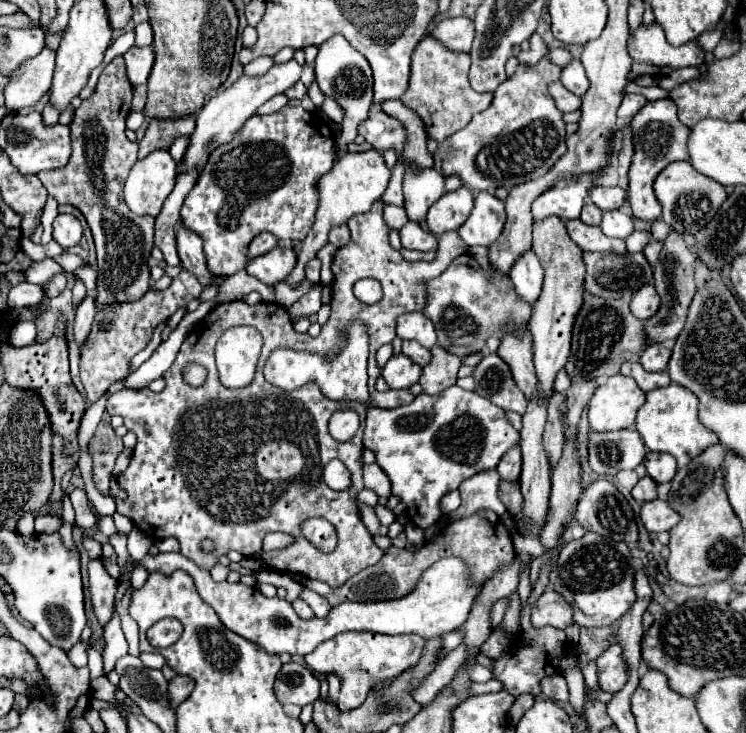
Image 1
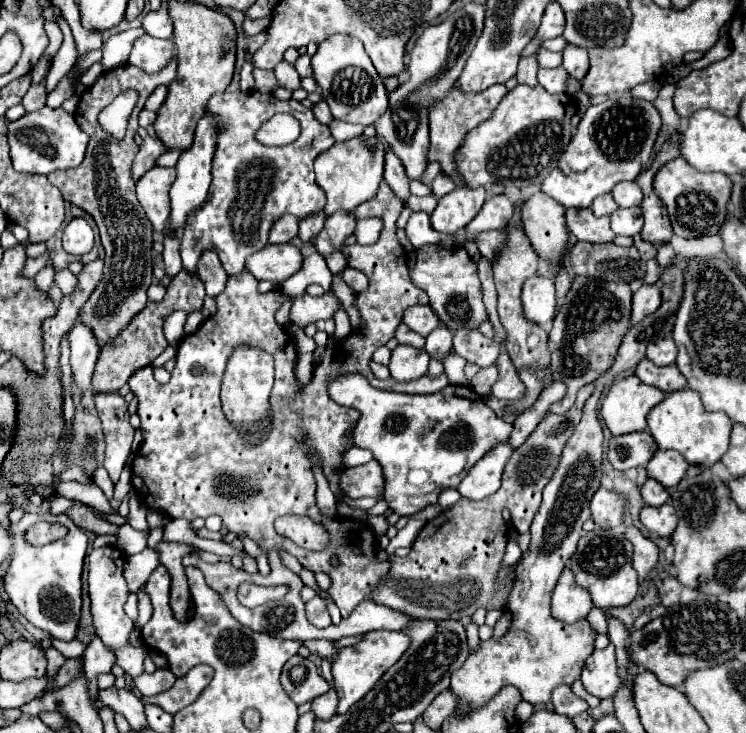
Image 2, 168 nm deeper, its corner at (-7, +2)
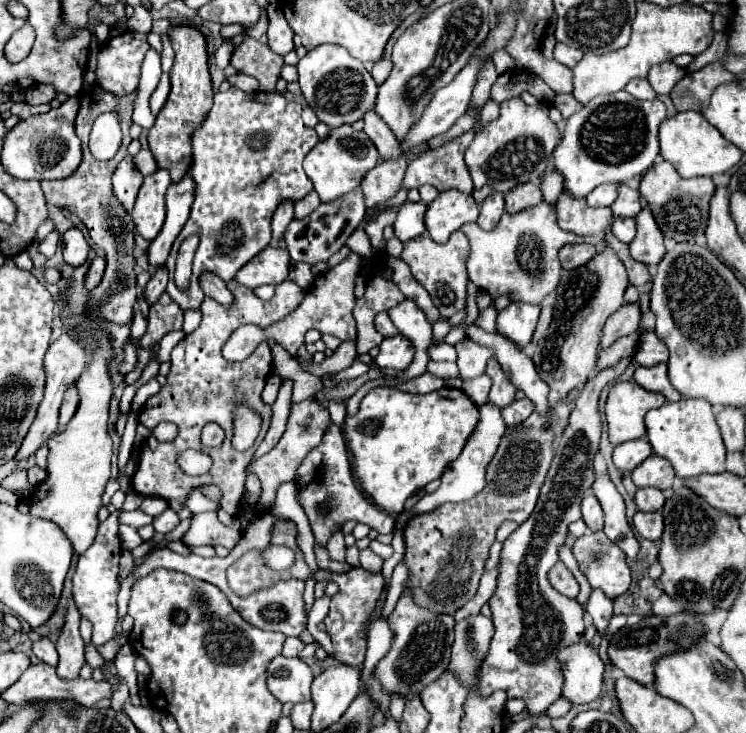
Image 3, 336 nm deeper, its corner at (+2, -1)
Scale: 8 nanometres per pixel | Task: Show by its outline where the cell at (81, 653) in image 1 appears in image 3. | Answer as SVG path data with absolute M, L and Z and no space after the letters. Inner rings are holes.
M35 663L31 665L15 685L11 685L7 691L1 693L1 697L7 703L25 703L31 699L73 699L85 707L95 707L95 703L103 697L111 697L111 687L107 681L95 681L95 679L59 679L59 675L55 673L55 667L47 665L47 663Z

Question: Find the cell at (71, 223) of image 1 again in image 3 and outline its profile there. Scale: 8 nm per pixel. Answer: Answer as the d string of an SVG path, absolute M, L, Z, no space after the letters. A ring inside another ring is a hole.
M69 229L63 235L63 257L69 265L73 265L73 267L83 265L89 257L89 251L91 251L91 247L79 229Z

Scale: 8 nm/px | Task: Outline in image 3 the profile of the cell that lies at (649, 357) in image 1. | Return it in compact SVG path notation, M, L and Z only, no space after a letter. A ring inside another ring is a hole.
M653 331L643 333L639 339L637 353L635 353L635 361L643 367L651 367L651 365L663 363L667 359L669 359L667 345L661 339L657 339L657 335Z

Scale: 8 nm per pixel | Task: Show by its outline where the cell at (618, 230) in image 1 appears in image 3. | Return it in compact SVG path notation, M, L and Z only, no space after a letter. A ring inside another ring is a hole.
M617 217L615 223L611 225L611 231L613 235L623 241L623 243L631 243L633 237L635 237L635 219L623 219L623 217Z

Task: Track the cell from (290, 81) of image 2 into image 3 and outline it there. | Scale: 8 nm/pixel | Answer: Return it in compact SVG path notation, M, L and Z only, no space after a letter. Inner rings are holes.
M243 33L241 45L233 49L231 65L239 73L255 77L261 83L261 91L273 91L283 67L283 57L275 55L265 43L259 43Z

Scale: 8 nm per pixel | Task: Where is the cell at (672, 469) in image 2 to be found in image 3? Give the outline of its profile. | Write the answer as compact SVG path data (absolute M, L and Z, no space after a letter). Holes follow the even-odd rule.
M651 455L631 473L633 483L637 487L655 487L655 489L669 489L675 481L675 471L667 459L659 455Z

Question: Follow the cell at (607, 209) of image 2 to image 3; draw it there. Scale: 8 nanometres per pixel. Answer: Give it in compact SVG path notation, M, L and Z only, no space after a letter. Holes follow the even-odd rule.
M605 183L595 187L595 191L591 191L591 195L587 195L587 203L591 203L591 207L609 207L613 205L613 201L617 199L617 187L613 183Z

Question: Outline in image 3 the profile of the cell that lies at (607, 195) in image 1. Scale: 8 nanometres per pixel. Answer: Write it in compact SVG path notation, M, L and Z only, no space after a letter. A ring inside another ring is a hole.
M619 185L619 197L617 201L611 205L611 211L615 217L635 217L643 205L641 205L641 199L639 199L639 191L633 191L629 189L627 185Z

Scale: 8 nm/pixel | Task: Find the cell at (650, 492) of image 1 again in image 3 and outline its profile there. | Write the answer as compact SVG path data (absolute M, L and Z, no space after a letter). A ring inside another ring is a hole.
M639 489L635 495L635 503L641 511L659 511L665 503L665 495L659 489Z

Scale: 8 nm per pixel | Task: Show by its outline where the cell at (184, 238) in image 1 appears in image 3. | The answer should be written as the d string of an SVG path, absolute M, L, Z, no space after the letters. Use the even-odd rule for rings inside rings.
M203 273L203 275L201 275L201 289L205 291L207 297L215 299L215 301L221 303L221 305L231 305L231 303L233 303L231 291L227 289L225 281L221 281L217 275Z

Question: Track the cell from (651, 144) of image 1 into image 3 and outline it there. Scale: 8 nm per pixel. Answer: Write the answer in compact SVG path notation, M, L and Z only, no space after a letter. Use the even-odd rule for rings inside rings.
M643 207L643 211L635 217L637 221L637 235L629 243L631 257L645 265L657 265L665 255L663 245L663 233L659 231L649 207Z

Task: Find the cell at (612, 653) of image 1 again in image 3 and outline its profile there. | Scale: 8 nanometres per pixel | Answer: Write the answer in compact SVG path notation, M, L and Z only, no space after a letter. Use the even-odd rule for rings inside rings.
M585 643L559 651L557 661L563 673L561 695L571 703L591 703L603 691L603 661Z

